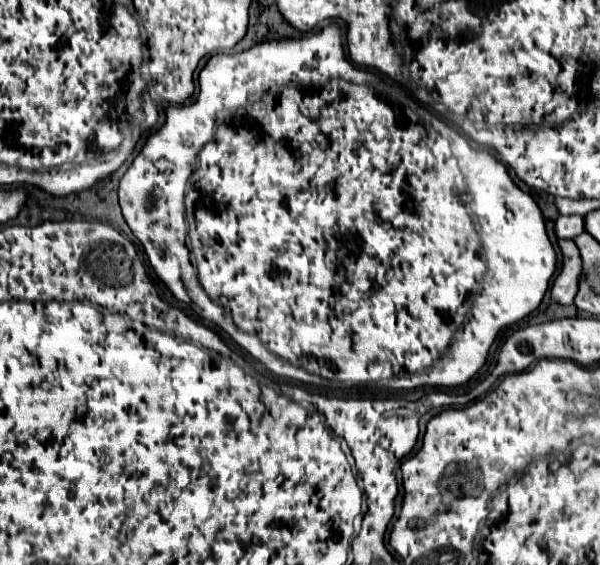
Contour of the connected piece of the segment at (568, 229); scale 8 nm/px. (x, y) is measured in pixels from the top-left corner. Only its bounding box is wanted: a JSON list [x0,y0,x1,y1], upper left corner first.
[555,215,583,239]

